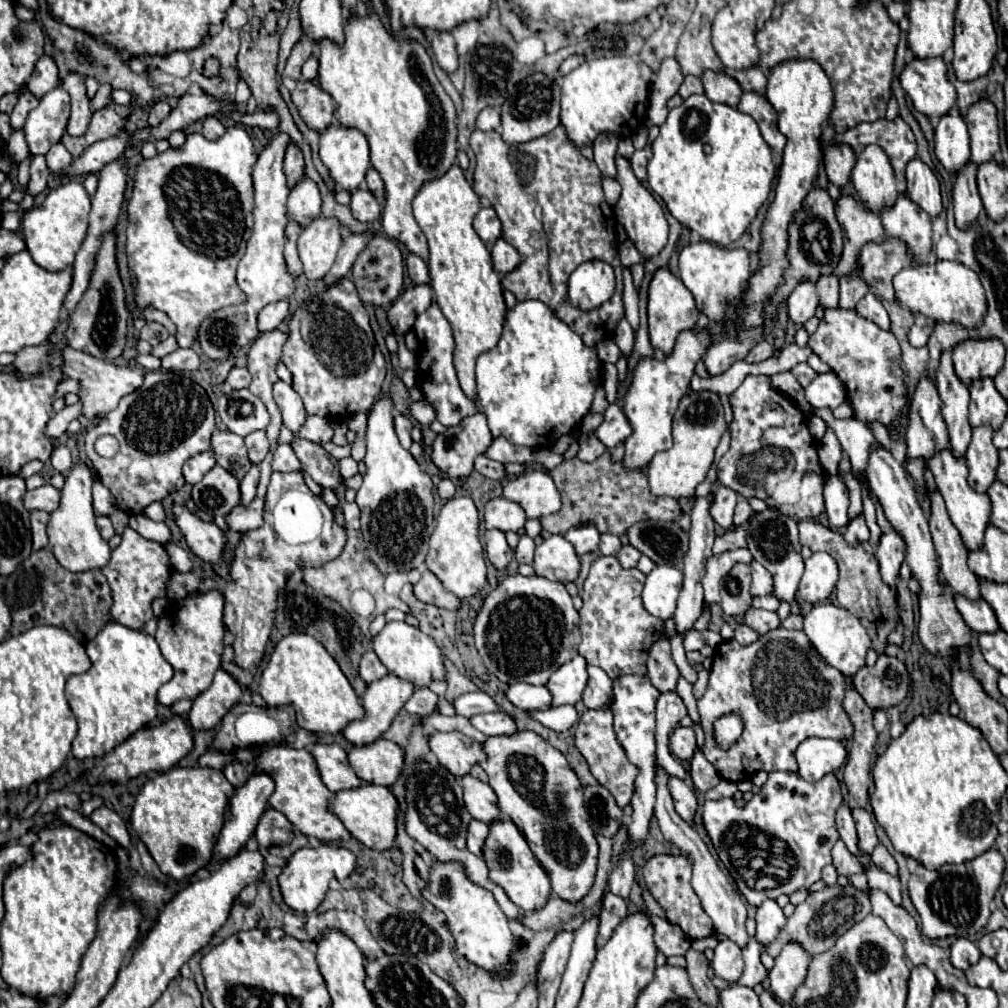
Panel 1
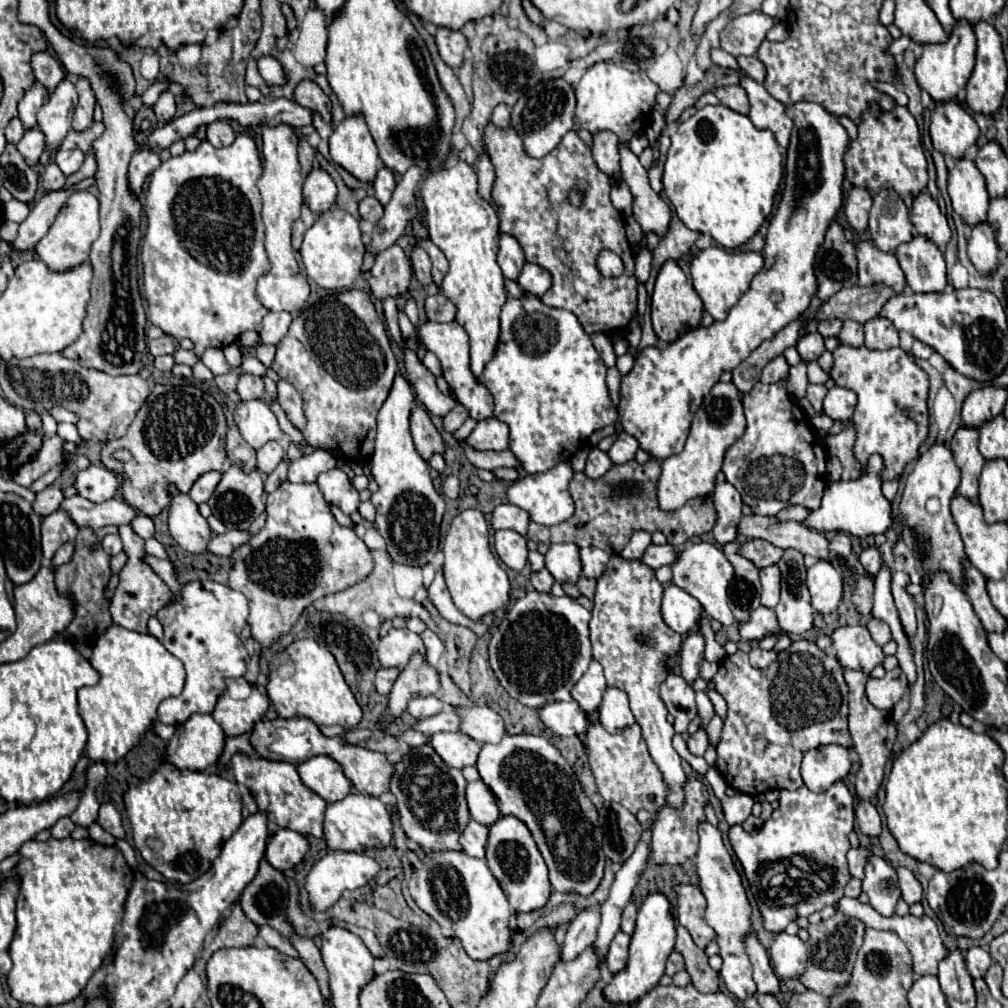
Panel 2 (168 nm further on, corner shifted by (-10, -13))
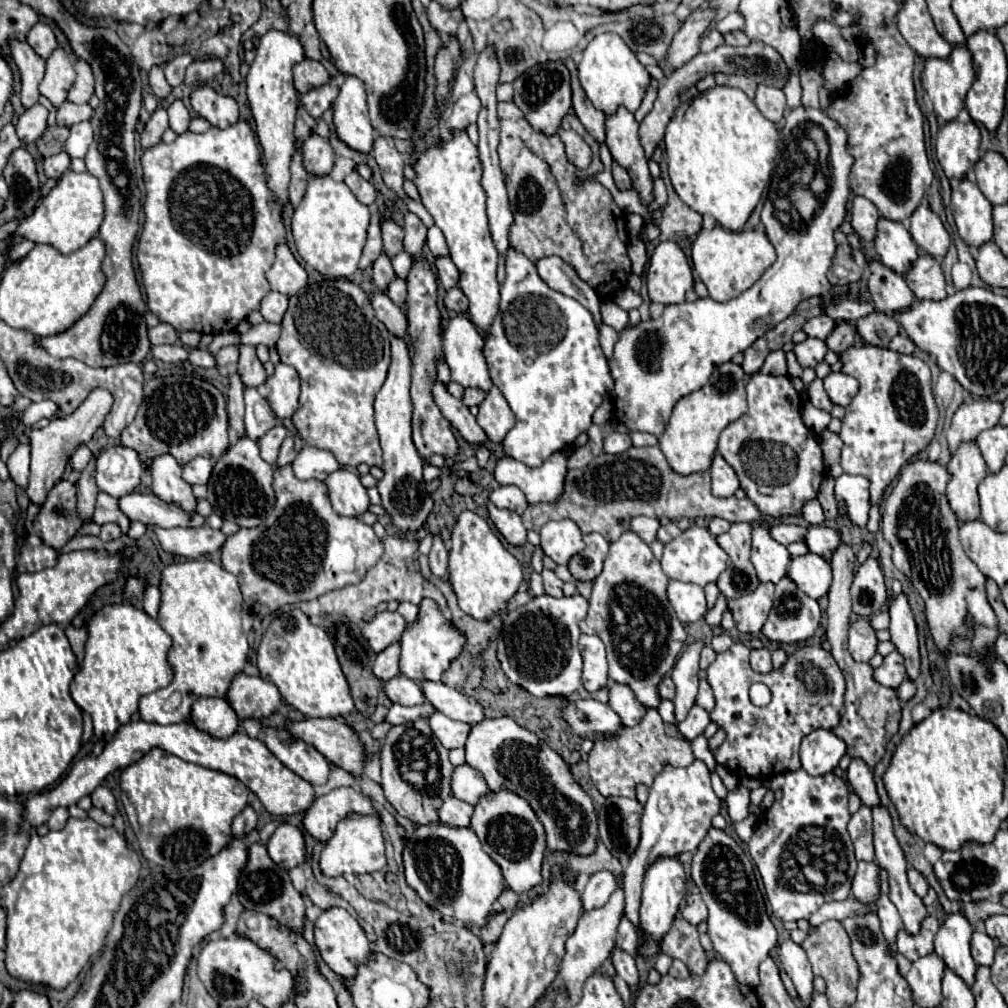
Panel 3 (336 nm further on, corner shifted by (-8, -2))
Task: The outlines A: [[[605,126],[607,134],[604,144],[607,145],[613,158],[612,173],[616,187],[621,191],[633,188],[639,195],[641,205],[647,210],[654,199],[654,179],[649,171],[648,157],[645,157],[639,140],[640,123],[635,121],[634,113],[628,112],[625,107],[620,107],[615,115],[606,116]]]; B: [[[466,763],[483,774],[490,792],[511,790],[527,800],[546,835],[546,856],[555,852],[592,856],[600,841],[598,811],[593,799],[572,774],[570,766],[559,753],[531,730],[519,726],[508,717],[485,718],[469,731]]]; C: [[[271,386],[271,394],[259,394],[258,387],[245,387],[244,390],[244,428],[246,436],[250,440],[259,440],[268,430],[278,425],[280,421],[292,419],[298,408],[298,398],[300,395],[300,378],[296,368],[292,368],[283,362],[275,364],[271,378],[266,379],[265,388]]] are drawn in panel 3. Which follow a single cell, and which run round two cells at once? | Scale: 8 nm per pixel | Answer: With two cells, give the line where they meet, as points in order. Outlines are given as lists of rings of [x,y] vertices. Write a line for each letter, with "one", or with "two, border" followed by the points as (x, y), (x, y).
A: two, border (613, 161), (628, 174), (632, 187)
B: one
C: two, border (266, 395), (270, 408), (279, 422)

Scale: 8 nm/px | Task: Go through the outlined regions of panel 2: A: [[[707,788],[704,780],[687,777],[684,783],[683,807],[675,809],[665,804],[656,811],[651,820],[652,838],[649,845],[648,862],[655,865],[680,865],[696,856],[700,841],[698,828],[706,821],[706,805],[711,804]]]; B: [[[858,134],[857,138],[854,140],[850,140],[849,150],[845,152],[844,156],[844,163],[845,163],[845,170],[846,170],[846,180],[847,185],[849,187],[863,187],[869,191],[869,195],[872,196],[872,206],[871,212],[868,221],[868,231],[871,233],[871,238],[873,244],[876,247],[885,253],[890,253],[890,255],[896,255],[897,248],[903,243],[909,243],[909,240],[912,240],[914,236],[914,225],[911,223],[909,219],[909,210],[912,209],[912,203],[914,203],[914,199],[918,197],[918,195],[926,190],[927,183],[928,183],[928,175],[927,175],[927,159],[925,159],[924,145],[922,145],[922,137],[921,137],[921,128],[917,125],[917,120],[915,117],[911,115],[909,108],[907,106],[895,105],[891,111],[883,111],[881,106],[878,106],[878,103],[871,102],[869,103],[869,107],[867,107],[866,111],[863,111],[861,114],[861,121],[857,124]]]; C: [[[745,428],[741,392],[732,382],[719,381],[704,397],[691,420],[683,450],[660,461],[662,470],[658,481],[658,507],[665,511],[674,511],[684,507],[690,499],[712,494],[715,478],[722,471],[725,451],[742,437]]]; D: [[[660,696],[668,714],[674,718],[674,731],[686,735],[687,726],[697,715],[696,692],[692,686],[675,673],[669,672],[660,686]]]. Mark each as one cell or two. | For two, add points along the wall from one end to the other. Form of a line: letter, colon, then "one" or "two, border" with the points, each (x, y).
A: one
B: two, border (872, 196), (881, 189), (890, 188), (901, 199), (908, 210)
C: one
D: one

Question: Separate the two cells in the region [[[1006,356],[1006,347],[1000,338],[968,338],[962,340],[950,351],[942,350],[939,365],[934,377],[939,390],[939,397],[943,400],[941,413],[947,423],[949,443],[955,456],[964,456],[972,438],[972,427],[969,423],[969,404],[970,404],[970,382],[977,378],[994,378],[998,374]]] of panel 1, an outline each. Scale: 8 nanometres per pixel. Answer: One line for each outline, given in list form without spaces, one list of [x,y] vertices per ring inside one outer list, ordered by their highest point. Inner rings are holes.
[[[968,338],[952,349],[953,367],[961,380],[970,384],[981,377],[994,378],[1006,356],[1006,347],[1000,338]]]
[[[942,350],[939,365],[934,377],[943,400],[941,413],[947,423],[949,443],[955,456],[964,456],[972,438],[969,423],[970,385],[961,380],[953,367],[952,351]]]

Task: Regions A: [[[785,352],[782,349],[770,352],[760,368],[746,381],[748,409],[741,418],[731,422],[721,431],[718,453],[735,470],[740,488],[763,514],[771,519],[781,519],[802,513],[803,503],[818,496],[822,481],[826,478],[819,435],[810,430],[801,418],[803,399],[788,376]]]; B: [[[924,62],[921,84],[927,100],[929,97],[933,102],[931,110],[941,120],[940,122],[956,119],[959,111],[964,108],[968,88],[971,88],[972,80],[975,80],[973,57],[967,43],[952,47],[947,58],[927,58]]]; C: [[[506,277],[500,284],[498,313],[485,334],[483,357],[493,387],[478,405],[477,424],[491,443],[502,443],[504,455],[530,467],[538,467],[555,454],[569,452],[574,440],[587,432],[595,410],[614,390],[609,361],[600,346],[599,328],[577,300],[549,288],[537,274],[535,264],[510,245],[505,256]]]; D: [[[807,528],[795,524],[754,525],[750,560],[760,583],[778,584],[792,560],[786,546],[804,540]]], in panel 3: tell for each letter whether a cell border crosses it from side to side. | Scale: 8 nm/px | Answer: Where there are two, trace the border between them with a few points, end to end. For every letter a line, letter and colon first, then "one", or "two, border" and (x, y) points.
A: two, border (759, 371), (773, 373), (787, 375)
B: one
C: two, border (494, 386), (500, 391), (514, 415), (514, 423), (506, 432), (502, 442)
D: two, border (769, 525), (768, 534), (770, 537), (785, 547)

